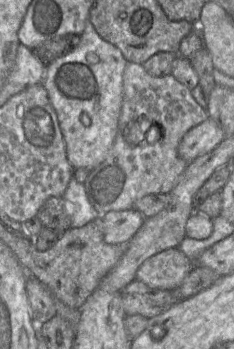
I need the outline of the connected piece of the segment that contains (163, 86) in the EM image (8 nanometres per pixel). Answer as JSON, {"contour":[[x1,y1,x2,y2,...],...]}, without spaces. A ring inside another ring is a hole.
{"contour":[[127,62,123,72,122,107,113,146,106,159,89,172,84,182,91,205,103,215,109,211,134,209,136,201,150,194,170,193,189,164,178,154,180,141,187,131,208,118,207,110,195,101,191,90,171,74,153,76,142,64],[142,119,158,126,160,137,153,143,148,142,146,137,140,144,130,145,125,133,131,123]]}

